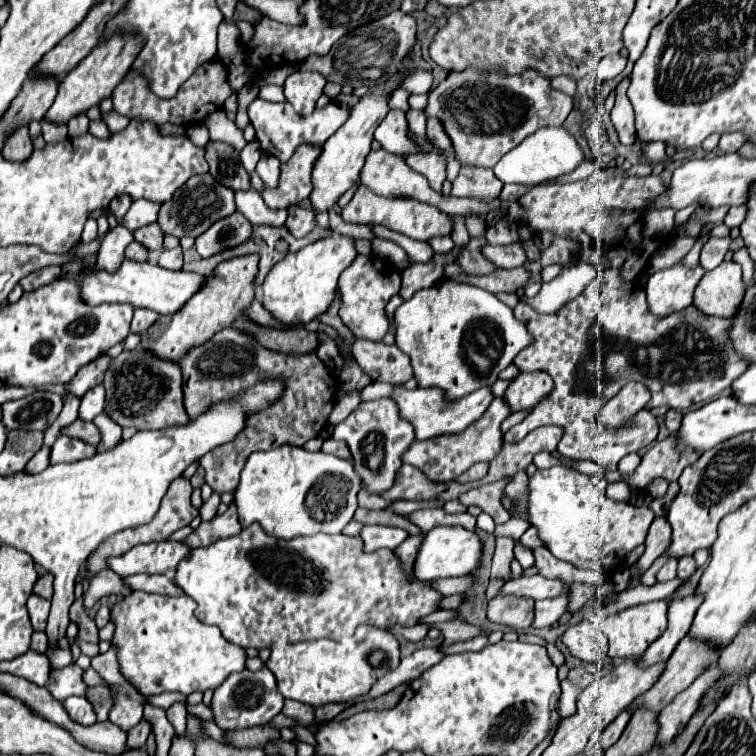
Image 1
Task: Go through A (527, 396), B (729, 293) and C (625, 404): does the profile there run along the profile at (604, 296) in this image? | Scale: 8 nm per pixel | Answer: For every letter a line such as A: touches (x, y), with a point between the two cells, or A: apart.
A: touches (551, 379)
B: touches (708, 313)
C: touches (628, 383)

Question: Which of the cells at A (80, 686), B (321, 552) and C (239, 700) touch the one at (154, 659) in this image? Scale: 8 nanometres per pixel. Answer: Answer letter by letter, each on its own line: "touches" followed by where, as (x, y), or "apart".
A: apart
B: touches (211, 624)
C: touches (227, 677)

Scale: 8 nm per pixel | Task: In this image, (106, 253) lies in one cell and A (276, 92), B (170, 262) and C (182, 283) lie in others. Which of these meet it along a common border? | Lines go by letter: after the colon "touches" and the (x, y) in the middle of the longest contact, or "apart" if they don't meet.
A: apart
B: apart
C: touches (107, 271)

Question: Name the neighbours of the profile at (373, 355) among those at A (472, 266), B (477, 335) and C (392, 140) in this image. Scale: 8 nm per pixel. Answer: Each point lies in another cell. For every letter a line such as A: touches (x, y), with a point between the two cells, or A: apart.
A: apart
B: touches (409, 358)
C: apart

